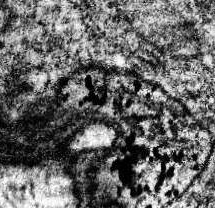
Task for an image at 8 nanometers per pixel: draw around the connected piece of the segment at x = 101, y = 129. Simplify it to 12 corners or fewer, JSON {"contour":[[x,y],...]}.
{"contour":[[90,121],[66,151],[108,149],[116,141],[116,129],[104,121]]}

